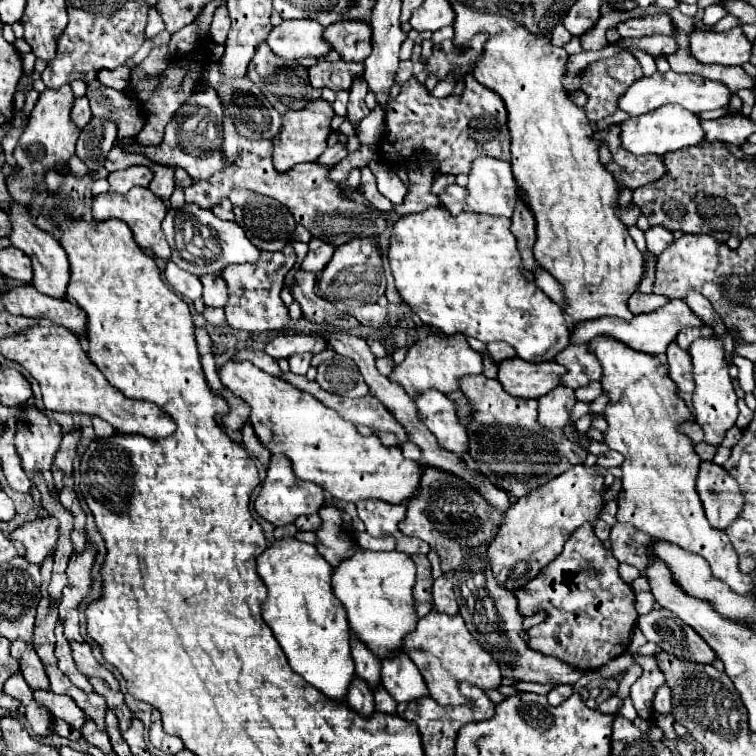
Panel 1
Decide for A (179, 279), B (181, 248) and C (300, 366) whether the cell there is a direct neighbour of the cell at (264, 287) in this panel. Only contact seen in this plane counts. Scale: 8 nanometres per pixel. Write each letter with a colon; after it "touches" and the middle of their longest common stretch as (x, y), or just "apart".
A: apart
B: touches (242, 262)
C: apart

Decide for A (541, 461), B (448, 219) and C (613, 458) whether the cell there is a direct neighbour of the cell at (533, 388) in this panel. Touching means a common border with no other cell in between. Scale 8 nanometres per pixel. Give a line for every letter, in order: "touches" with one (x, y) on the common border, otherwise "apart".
A: touches (512, 394)
B: touches (533, 361)
C: apart

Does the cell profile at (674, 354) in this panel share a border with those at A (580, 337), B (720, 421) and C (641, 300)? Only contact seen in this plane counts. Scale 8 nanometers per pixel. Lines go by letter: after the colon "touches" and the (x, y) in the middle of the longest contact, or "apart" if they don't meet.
A: touches (668, 344)
B: touches (691, 372)
C: apart

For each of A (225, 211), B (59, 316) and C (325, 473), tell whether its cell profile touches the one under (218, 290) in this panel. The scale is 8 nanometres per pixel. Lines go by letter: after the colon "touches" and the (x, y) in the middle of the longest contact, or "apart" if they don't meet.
A: apart
B: apart
C: apart

